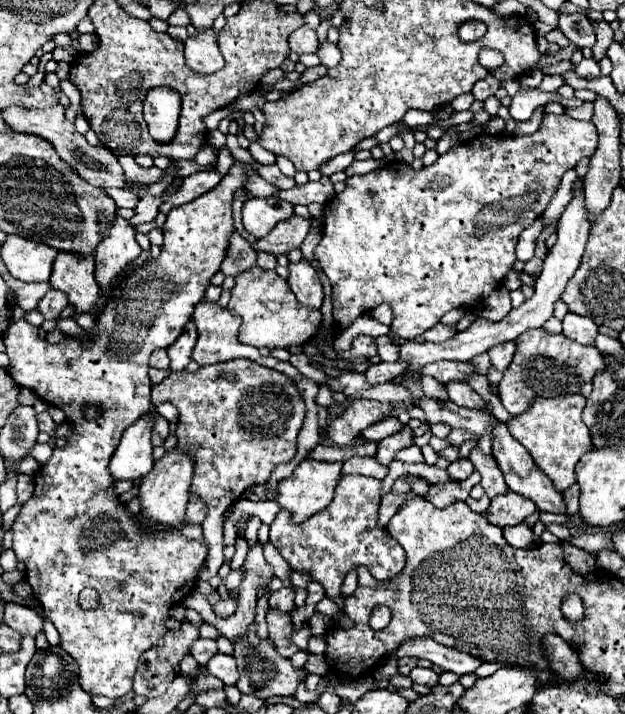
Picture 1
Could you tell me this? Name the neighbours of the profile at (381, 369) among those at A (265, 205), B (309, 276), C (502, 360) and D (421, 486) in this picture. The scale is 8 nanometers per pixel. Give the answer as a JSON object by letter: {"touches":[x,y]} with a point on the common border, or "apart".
{"A":"apart","B":"apart","C":"apart","D":"apart"}

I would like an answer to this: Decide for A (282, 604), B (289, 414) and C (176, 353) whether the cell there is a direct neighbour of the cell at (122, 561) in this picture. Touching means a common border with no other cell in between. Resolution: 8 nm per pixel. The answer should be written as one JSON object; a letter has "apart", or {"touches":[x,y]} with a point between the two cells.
{"A":"apart","B":{"touches":[205,558]},"C":{"touches":[179,334]}}

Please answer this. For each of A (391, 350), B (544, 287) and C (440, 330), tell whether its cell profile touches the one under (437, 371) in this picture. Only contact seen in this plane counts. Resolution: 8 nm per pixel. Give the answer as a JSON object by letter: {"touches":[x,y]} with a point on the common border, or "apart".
{"A":"apart","B":{"touches":[447,359]},"C":"apart"}

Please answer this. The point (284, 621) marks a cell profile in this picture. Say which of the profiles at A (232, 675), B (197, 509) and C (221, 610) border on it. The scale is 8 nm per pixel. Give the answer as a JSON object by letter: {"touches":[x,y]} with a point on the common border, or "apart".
{"A":"apart","B":"apart","C":"apart"}

